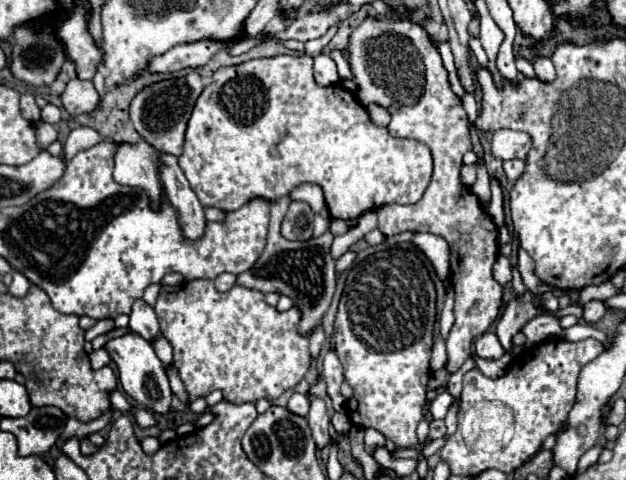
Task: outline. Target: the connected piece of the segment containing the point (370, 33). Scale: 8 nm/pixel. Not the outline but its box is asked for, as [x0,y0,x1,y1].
[350,17,502,373]

